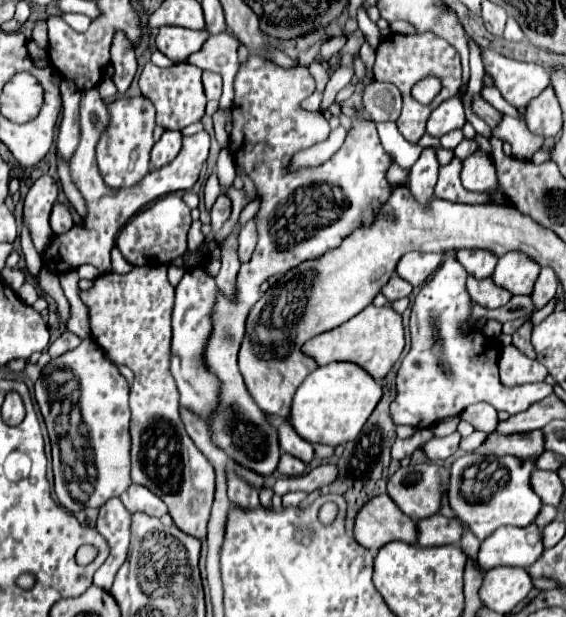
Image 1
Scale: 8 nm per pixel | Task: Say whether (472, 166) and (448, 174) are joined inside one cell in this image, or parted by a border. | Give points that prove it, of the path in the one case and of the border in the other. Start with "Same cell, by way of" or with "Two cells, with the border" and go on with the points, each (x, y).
Two cells, with the border (463, 161), (463, 170), (460, 174), (460, 180), (462, 181), (463, 187), (465, 189), (468, 189), (468, 192), (491, 193), (491, 201)

